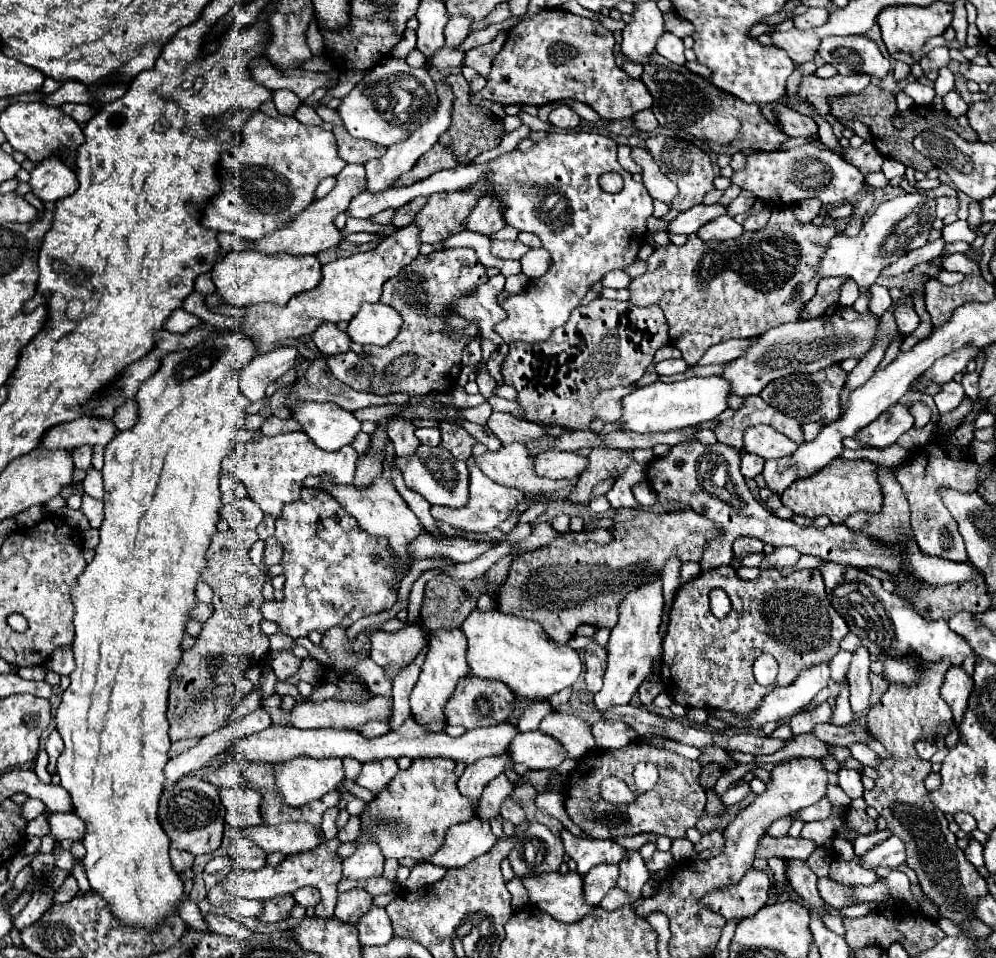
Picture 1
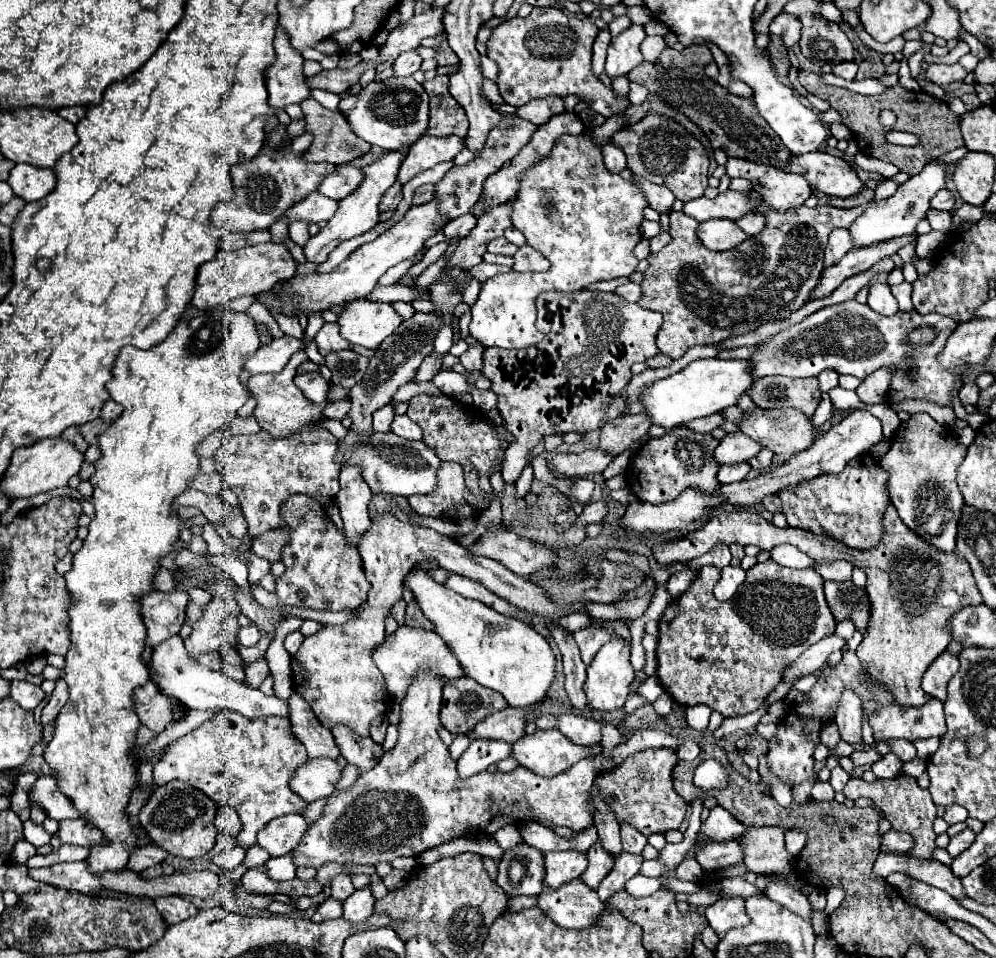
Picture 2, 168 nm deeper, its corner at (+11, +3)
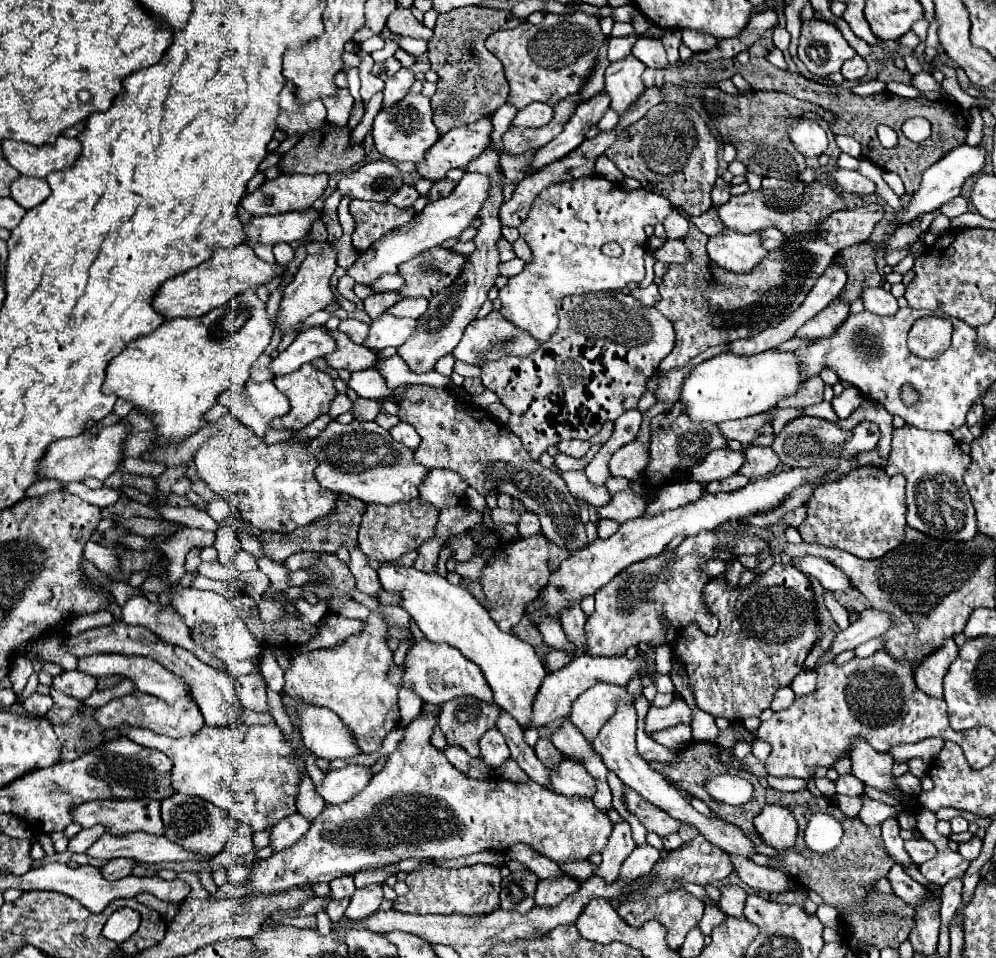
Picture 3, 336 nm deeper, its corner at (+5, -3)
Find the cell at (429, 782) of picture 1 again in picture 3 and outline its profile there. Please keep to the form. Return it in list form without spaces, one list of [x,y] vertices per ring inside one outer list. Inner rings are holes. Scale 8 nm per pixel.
[[[420,714],[408,724],[406,736],[396,752],[390,754],[384,770],[374,774],[372,782],[344,804],[328,804],[314,820],[308,832],[288,850],[274,852],[270,858],[258,860],[246,878],[248,896],[284,892],[294,886],[330,882],[338,876],[356,874],[368,868],[380,868],[388,864],[398,864],[402,860],[432,860],[432,858],[460,858],[474,852],[498,850],[506,852],[510,846],[522,842],[532,846],[538,854],[550,858],[556,864],[572,860],[588,860],[592,854],[602,854],[612,832],[612,822],[600,810],[596,810],[592,800],[560,796],[536,782],[516,784],[504,778],[474,780],[458,772],[444,756],[442,750],[430,744],[432,728],[438,724],[436,716]]]

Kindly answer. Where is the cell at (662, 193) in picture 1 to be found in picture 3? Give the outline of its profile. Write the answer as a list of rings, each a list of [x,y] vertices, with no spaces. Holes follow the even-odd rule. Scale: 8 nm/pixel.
[[[672,210],[670,216],[664,220],[666,236],[668,240],[684,240],[690,230],[690,222],[678,214],[678,210]]]

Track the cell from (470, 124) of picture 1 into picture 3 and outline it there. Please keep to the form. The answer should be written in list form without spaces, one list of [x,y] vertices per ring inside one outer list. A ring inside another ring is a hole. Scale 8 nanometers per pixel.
[[[464,6],[438,16],[434,36],[428,40],[428,58],[431,69],[439,76],[436,82],[438,90],[432,96],[432,110],[434,126],[440,134],[490,116],[506,104],[508,82],[504,78],[502,64],[486,49],[484,40],[496,30],[516,28],[518,24],[522,24],[522,20],[510,12],[480,6]]]

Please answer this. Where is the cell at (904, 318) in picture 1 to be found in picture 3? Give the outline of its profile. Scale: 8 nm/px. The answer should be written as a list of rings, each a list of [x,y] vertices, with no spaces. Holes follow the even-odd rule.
[[[880,286],[878,288],[864,288],[860,298],[862,298],[864,308],[868,312],[874,312],[874,314],[880,314],[880,316],[892,316],[898,310],[896,298]]]

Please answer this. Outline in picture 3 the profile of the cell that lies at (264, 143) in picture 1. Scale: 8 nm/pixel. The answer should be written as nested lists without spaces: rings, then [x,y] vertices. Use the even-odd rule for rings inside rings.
[[[284,174],[264,182],[254,194],[244,196],[242,206],[252,216],[306,210],[328,186],[328,174]]]

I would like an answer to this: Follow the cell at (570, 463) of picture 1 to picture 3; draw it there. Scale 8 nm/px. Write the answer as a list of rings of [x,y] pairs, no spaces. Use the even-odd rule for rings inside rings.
[[[632,440],[616,450],[610,458],[612,476],[622,476],[626,480],[638,480],[648,466],[648,446],[638,440]]]

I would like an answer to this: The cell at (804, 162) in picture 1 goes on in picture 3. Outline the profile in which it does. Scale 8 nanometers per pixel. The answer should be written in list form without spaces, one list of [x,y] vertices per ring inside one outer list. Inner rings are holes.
[[[838,170],[834,172],[834,180],[838,182],[840,188],[848,190],[848,192],[858,192],[858,194],[874,194],[876,192],[876,184],[862,176],[860,172],[852,172],[852,170]]]

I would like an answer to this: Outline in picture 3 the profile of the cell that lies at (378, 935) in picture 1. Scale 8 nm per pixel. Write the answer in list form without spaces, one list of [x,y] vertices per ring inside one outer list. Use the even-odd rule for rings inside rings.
[[[370,884],[362,890],[356,890],[350,900],[350,906],[346,908],[346,916],[352,920],[364,920],[378,910],[382,898],[382,884]]]

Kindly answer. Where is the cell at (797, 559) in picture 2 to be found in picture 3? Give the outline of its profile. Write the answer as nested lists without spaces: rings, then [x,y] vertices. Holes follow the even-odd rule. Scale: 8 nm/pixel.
[[[804,556],[798,558],[798,568],[810,576],[814,576],[816,580],[820,580],[820,584],[826,590],[848,590],[852,584],[848,582],[848,576],[834,566],[832,562],[828,562],[826,558],[816,558],[816,556]]]

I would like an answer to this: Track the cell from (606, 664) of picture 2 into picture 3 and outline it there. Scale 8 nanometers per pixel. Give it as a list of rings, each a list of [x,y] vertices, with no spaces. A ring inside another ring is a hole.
[[[598,682],[596,686],[592,686],[584,694],[580,694],[580,698],[576,702],[572,702],[570,720],[584,734],[584,738],[588,742],[592,742],[592,738],[596,738],[598,730],[614,714],[616,698],[620,698],[622,694],[624,694],[624,700],[632,702],[632,696],[626,692],[626,688]]]

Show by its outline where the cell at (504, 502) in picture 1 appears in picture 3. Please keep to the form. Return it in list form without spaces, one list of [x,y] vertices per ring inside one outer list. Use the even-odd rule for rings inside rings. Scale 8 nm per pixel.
[[[430,470],[428,478],[420,484],[420,498],[436,508],[464,504],[468,484],[452,470]]]

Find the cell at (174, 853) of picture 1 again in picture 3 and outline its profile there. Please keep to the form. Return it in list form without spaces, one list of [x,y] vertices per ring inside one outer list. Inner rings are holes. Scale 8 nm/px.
[[[114,858],[114,860],[108,860],[100,872],[108,878],[108,880],[120,880],[120,878],[126,878],[130,876],[132,868],[136,866],[134,860],[128,860],[128,858]]]

